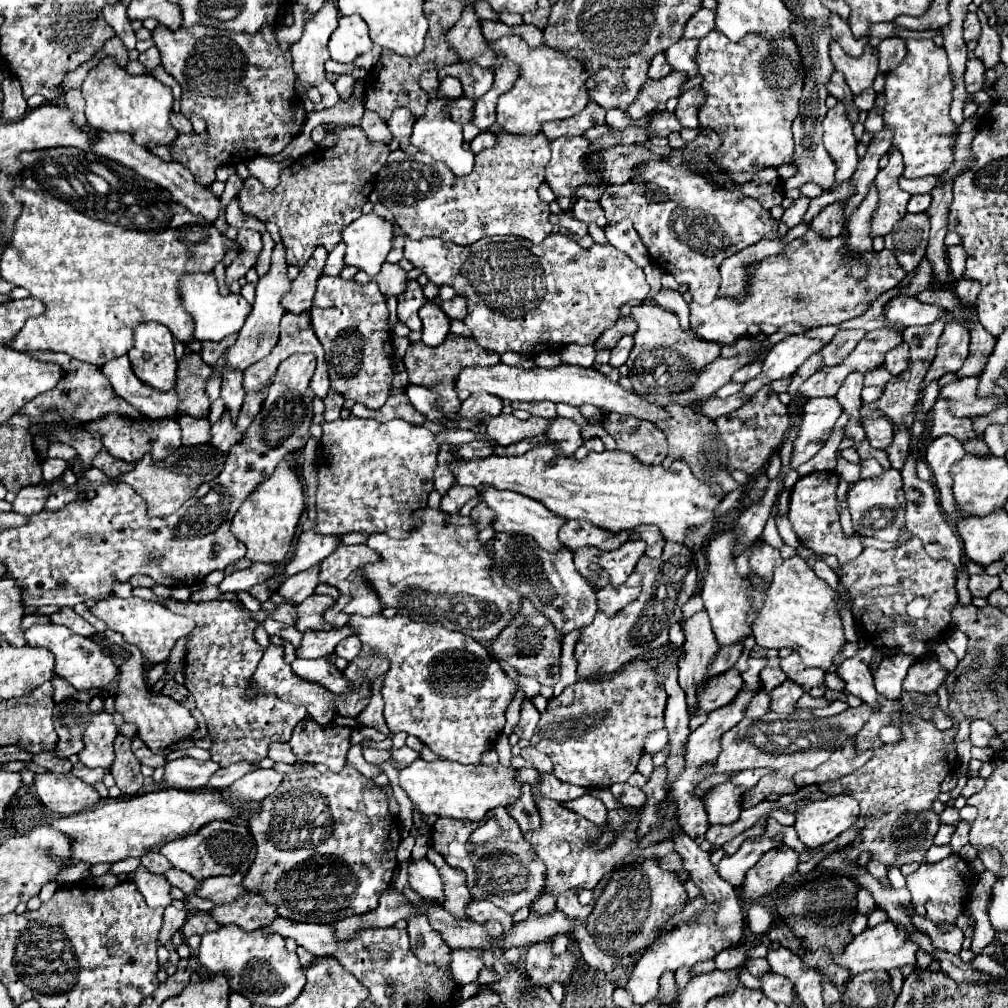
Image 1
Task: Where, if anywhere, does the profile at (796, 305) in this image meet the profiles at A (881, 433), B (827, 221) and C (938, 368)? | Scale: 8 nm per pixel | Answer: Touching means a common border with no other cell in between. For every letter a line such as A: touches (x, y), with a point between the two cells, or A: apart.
A: apart
B: touches (823, 236)
C: apart

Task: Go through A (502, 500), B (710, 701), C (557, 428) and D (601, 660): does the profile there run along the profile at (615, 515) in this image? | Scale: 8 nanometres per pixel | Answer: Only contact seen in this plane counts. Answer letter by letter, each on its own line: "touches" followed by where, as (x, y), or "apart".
A: touches (528, 496)
B: apart
C: touches (558, 453)
D: touches (674, 541)

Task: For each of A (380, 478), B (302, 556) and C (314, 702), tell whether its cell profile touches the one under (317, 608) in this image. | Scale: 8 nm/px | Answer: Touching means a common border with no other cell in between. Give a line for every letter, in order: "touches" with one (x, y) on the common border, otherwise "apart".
A: apart
B: apart
C: apart

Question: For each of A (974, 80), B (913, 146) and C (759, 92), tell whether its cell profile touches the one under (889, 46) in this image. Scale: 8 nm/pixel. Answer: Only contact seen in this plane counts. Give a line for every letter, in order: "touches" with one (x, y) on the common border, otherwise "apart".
A: apart
B: touches (902, 59)
C: apart

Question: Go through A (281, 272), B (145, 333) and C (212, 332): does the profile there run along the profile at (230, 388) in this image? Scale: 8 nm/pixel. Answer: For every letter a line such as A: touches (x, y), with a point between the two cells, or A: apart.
A: touches (234, 368)
B: apart
C: apart

